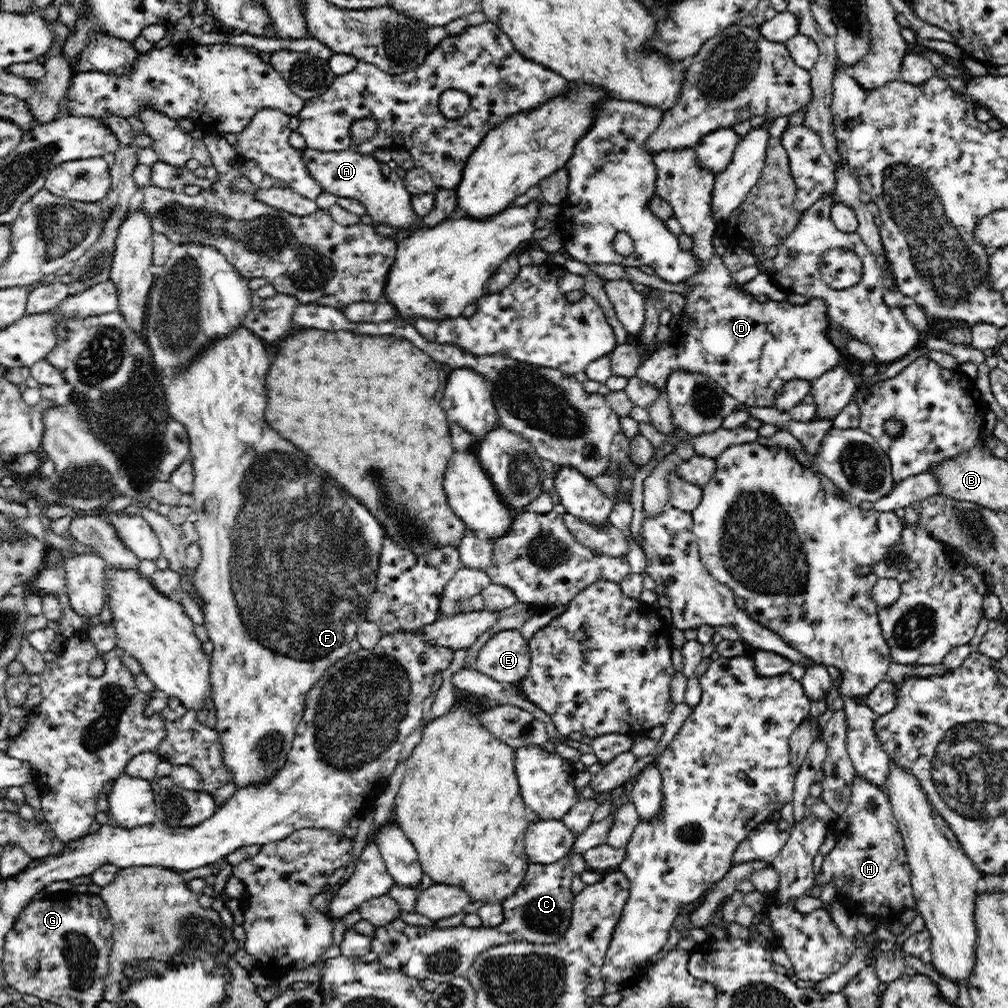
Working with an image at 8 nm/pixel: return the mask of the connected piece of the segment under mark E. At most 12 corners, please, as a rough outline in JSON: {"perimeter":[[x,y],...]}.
{"perimeter":[[520,629],[493,634],[475,670],[519,684],[529,672],[529,641]]}

